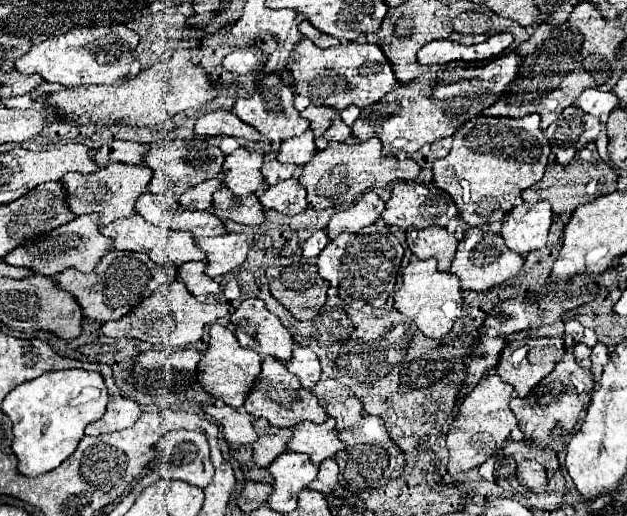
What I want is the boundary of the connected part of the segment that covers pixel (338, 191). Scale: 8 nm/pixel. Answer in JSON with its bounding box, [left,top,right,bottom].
[299,138,421,210]

